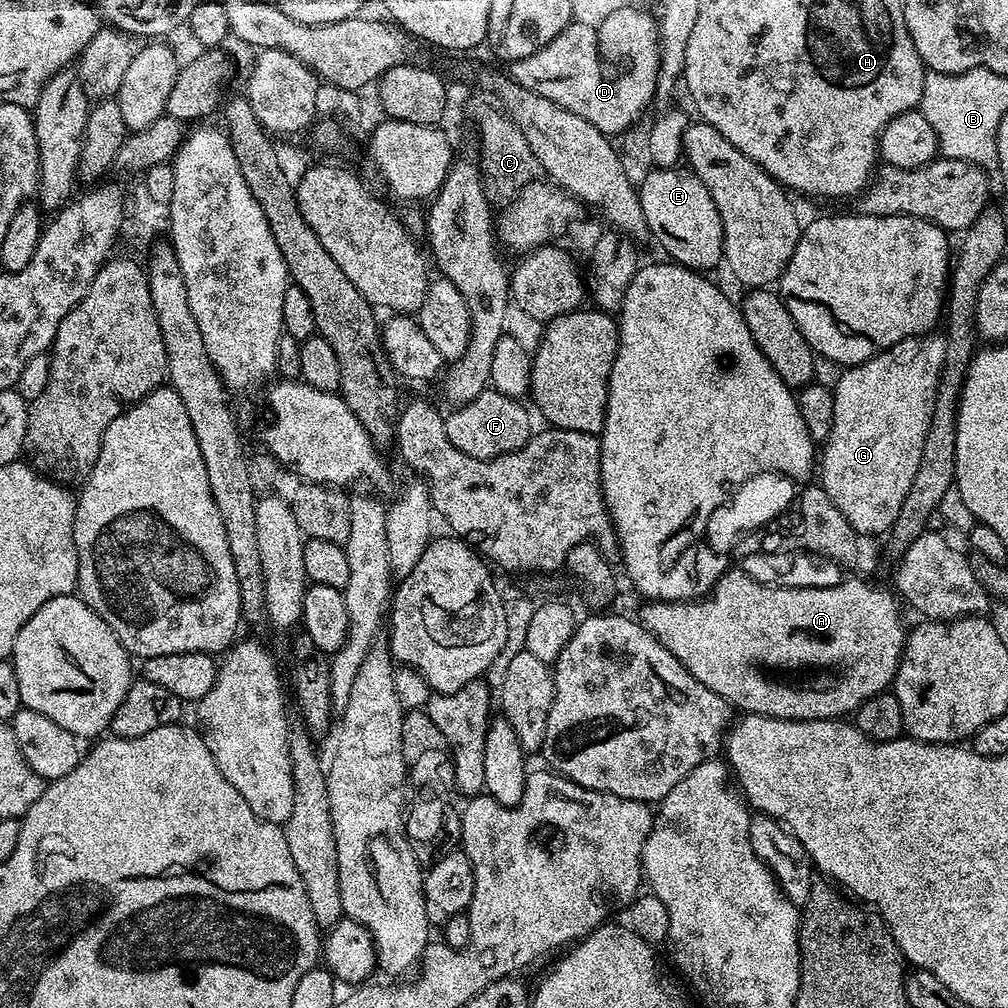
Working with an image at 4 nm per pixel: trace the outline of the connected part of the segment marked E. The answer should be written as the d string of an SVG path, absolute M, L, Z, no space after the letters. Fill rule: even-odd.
M680 166L653 167L653 172L645 174L644 185L639 185L642 214L646 218L651 239L656 239L672 255L669 257L685 268L708 270L704 268L721 267L724 236L718 207L695 173L691 170L683 172L682 169Z

